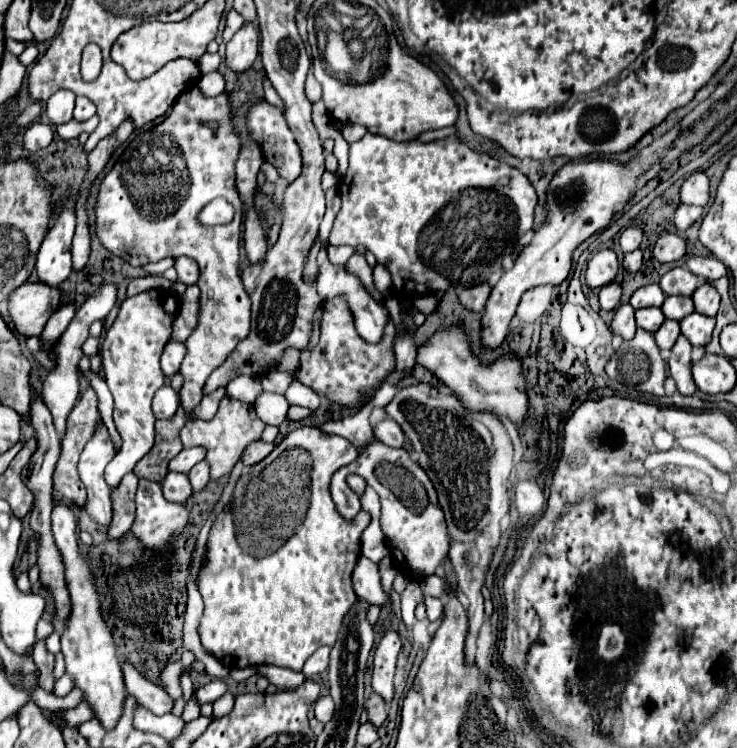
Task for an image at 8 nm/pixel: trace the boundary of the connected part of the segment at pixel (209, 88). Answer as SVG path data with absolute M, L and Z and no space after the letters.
M210 72L210 74L202 74L202 78L198 80L198 88L202 90L202 94L206 96L216 96L222 94L226 86L226 80L220 72Z

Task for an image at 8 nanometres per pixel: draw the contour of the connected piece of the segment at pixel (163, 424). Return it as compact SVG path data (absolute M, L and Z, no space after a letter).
M178 408L178 412L168 420L156 420L154 448L150 448L150 452L134 466L138 478L160 482L168 474L168 462L182 450L178 432L188 420L190 416L186 416L182 408Z

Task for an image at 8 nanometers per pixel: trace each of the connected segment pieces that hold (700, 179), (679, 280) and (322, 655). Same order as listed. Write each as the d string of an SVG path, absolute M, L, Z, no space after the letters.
M694 172L688 176L680 188L680 200L684 204L696 204L696 206L706 206L708 202L708 178L704 172Z
M672 268L666 272L660 280L660 288L666 296L680 294L680 296L692 296L698 288L698 278L688 268Z
M322 646L306 660L306 664L302 668L306 678L312 678L312 676L316 676L316 674L320 674L320 672L324 672L328 668L328 654L330 654L330 648Z

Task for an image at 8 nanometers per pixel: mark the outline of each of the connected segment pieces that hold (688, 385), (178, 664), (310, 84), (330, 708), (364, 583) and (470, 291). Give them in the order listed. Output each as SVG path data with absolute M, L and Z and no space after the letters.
M678 336L674 348L672 348L672 356L668 360L668 368L670 368L670 376L676 380L678 392L684 396L690 396L696 392L696 384L692 380L692 360L690 360L690 352L692 352L692 344L686 340L686 336Z
M185 650L181 659L176 661L174 665L168 663L164 668L160 670L160 675L165 685L164 688L174 701L183 695L181 686L179 684L181 672L186 666L191 665L194 661L194 654L188 650Z
M310 72L308 78L306 78L306 98L314 104L314 102L320 100L320 96L322 96L322 88L320 88L320 84L314 80L314 76Z
M320 696L316 700L316 704L314 704L314 710L316 710L316 718L326 724L332 718L332 714L334 714L334 702L332 702L332 698L330 696Z
M366 556L358 558L358 564L354 568L354 590L356 594L360 594L362 598L366 598L372 604L380 604L384 606L390 598L384 594L382 586L380 586L380 576L378 576L378 564L374 564L372 560L368 560Z
M482 282L482 284L474 286L474 288L466 288L466 290L460 292L460 302L462 302L466 308L474 310L474 312L482 312L484 306L486 306L486 300L488 300L488 296L490 296L490 290L492 290L492 288L490 288L488 282Z

